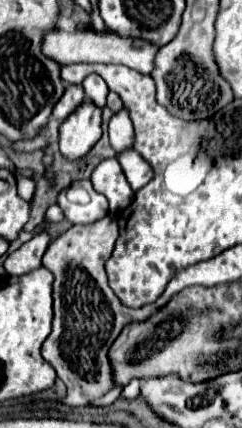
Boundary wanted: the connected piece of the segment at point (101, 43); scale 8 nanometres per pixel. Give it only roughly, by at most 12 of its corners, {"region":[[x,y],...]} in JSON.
{"region":[[115,30],[43,34],[41,52],[63,64],[123,64],[151,74],[159,46]]}

